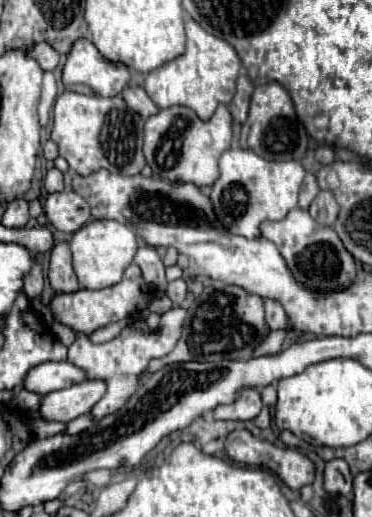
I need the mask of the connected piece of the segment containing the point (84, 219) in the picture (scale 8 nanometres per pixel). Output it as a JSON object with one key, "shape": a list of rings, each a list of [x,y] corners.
{"shape":[[[60,191],[48,195],[44,203],[44,213],[58,231],[66,233],[78,231],[92,219],[90,205],[74,191]]]}

